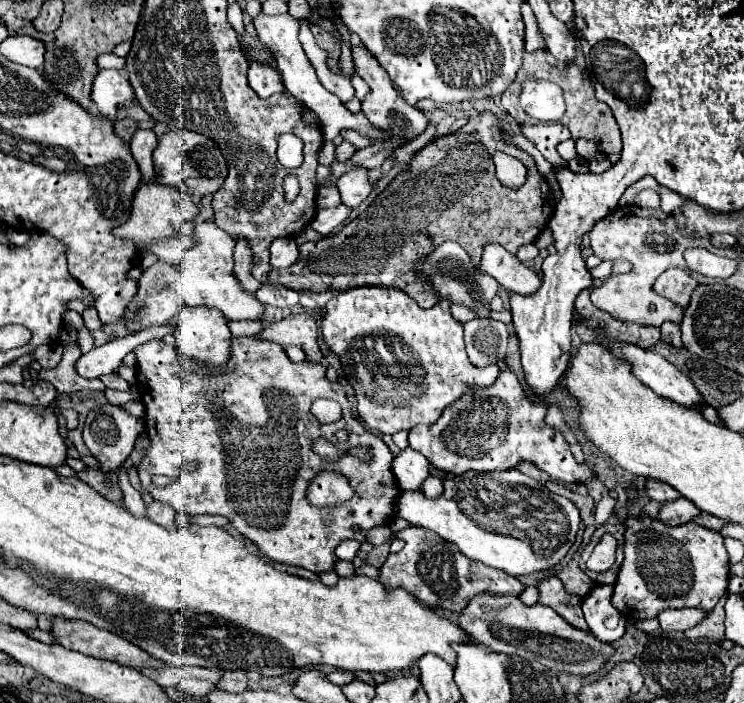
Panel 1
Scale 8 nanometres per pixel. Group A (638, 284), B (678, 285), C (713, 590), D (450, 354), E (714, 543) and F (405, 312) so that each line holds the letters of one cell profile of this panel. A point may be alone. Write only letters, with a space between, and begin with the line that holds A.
A
B
C E
D F

